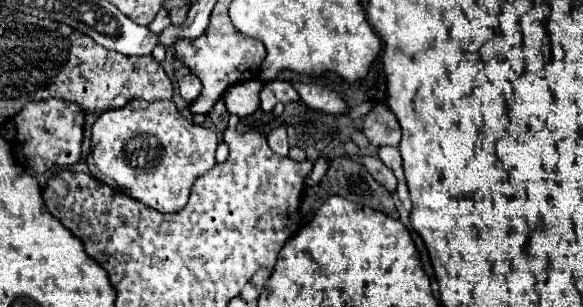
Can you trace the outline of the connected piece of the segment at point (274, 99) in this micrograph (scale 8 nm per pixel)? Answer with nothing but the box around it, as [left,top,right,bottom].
[261,81,300,113]

